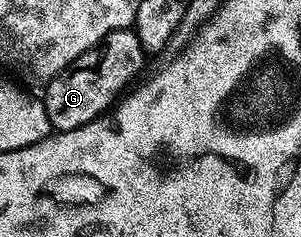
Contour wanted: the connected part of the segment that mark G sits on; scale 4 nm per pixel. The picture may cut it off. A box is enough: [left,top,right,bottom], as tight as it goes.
[42,28,148,131]

